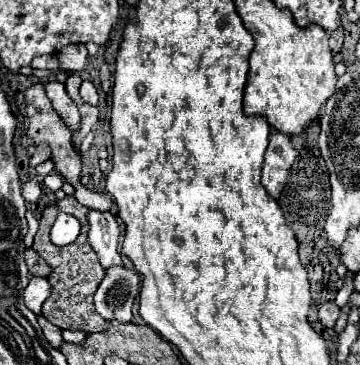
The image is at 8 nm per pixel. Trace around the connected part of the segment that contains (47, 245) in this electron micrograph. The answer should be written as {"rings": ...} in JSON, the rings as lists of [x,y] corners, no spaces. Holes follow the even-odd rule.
{"rings":[[[65,196],[63,200],[59,200],[59,208],[55,206],[49,206],[43,214],[43,218],[39,220],[39,230],[35,234],[35,242],[33,242],[33,248],[35,252],[39,252],[39,256],[51,266],[51,274],[49,274],[49,284],[53,286],[53,292],[51,292],[51,298],[43,304],[43,316],[59,326],[61,330],[65,328],[75,328],[75,330],[87,330],[89,334],[91,332],[105,332],[107,330],[107,320],[101,318],[93,306],[93,294],[99,286],[99,282],[103,280],[103,274],[105,270],[101,268],[99,264],[99,258],[95,254],[95,250],[91,250],[91,244],[87,242],[87,210],[85,206],[81,206],[73,196]],[[57,210],[61,212],[67,212],[71,216],[75,216],[79,222],[81,222],[81,234],[79,238],[69,244],[67,248],[57,248],[55,244],[51,244],[49,240],[49,230],[57,218]]]}

